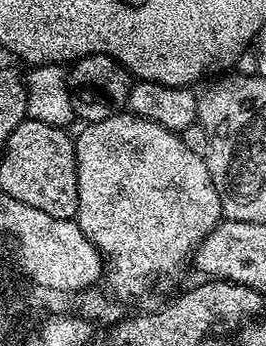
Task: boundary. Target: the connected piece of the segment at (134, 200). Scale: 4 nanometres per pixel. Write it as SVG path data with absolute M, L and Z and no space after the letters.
M122 110L111 118L103 118L103 122L85 124L82 129L75 136L79 182L79 206L75 219L83 234L91 238L107 261L103 280L109 283L108 291L118 301L125 302L128 296L143 295L160 276L169 276L187 264L203 238L207 238L207 234L211 234L213 227L223 219L219 194L206 157L191 154L191 150L183 146L178 133L147 118Z

